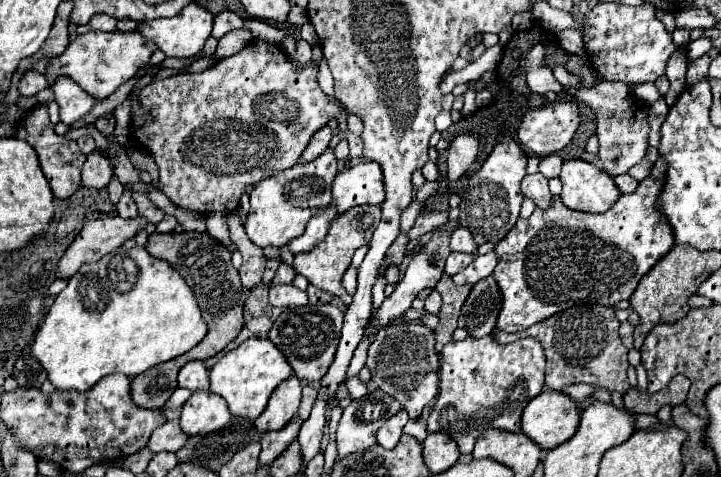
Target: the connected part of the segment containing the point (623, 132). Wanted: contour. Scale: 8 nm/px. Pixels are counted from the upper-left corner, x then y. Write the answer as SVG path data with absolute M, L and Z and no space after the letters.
M600 81L592 89L586 89L584 85L566 87L566 91L570 95L576 95L586 105L590 105L596 113L598 139L600 139L598 157L604 163L604 171L612 177L620 173L628 173L628 169L636 165L644 157L644 151L646 151L646 143L648 143L646 103L640 101L624 83L616 83L616 81Z

